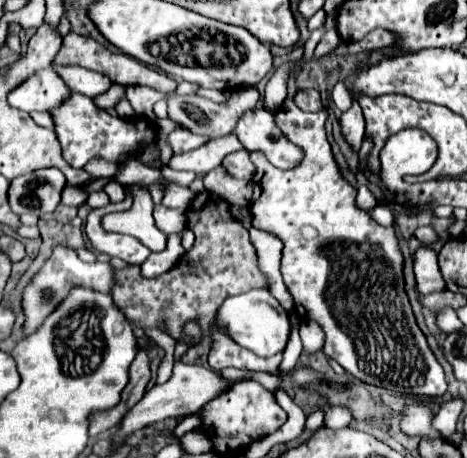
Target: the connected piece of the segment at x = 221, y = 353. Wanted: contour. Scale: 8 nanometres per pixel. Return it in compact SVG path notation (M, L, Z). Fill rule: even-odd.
M213 324L213 348L209 352L209 366L213 370L221 370L227 366L233 368L243 368L243 370L263 370L263 372L273 372L279 368L282 362L282 353L278 353L269 358L262 358L241 348L233 340L227 338L227 334L221 334L223 330Z

